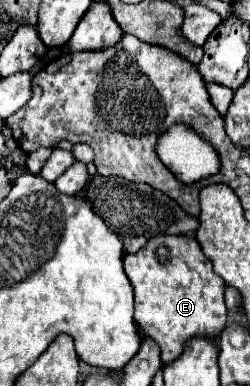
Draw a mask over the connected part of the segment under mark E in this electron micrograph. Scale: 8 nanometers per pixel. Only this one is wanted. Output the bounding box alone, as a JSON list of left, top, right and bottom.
[123,236,227,364]

